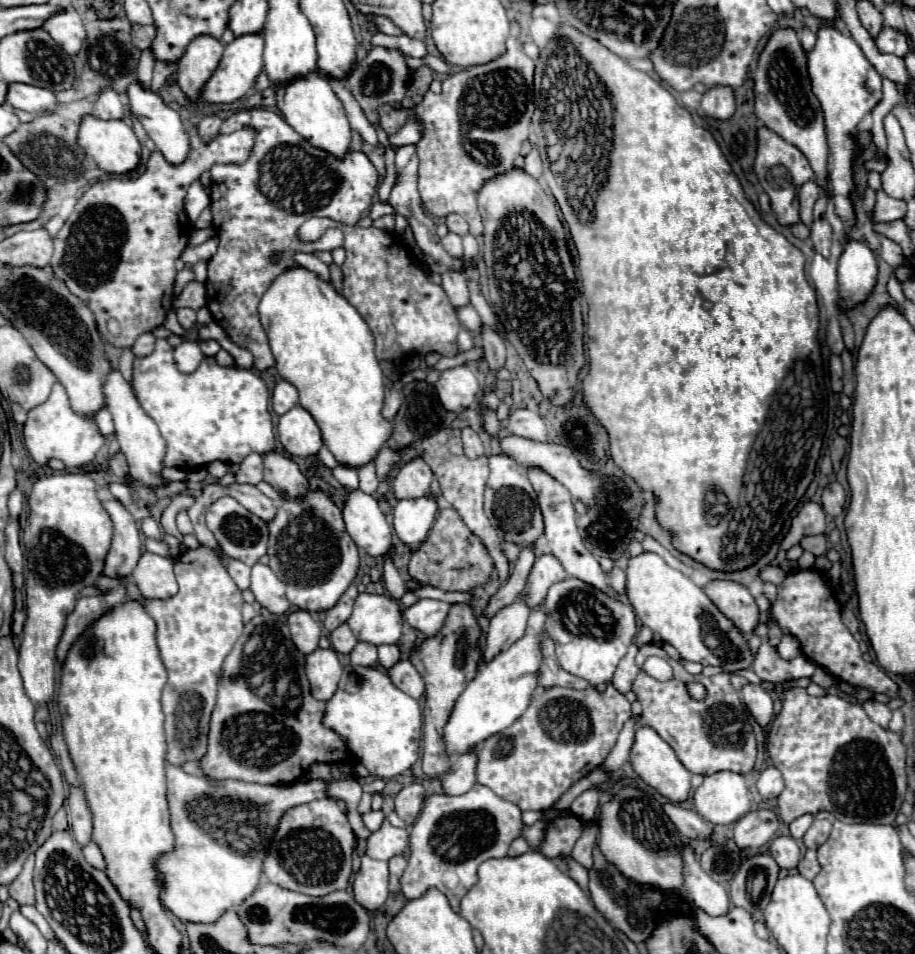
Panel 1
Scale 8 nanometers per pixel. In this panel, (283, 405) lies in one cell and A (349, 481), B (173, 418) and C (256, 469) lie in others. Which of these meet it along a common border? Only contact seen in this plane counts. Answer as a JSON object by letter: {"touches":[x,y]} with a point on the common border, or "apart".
{"A":"apart","B":{"touches":[270,405]},"C":"apart"}

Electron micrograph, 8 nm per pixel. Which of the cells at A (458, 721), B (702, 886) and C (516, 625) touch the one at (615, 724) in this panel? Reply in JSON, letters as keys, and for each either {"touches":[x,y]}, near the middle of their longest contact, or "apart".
{"A":{"touches":[509,724]},"B":"apart","C":"apart"}

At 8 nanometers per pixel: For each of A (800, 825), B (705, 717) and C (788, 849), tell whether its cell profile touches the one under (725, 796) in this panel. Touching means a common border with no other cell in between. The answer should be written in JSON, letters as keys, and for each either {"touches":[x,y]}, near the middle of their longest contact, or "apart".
{"A":"apart","B":{"touches":[726,770]},"C":"apart"}

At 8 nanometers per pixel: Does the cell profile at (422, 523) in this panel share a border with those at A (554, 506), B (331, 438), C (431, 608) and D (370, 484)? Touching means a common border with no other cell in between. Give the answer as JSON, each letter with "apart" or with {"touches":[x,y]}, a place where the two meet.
{"A":"apart","B":"apart","C":"apart","D":"apart"}

